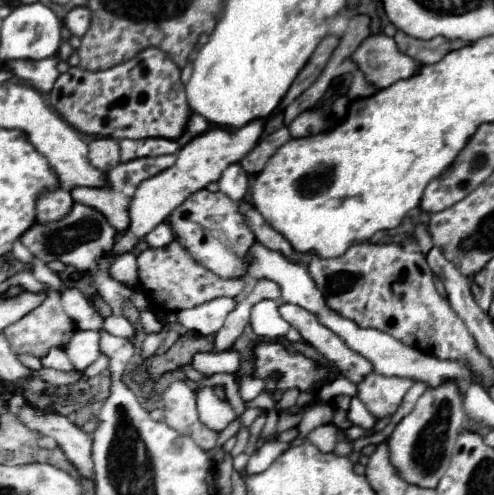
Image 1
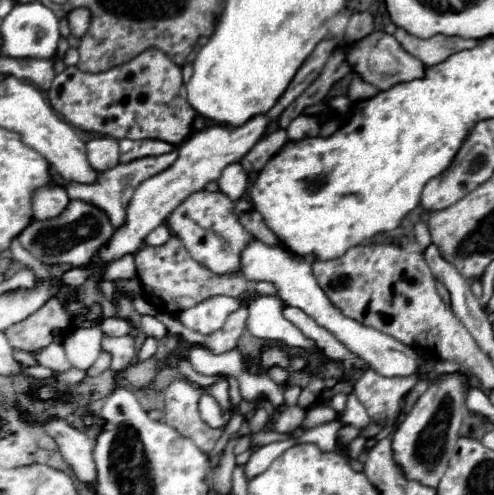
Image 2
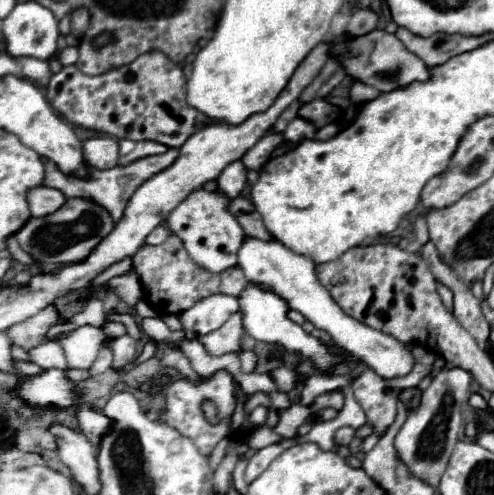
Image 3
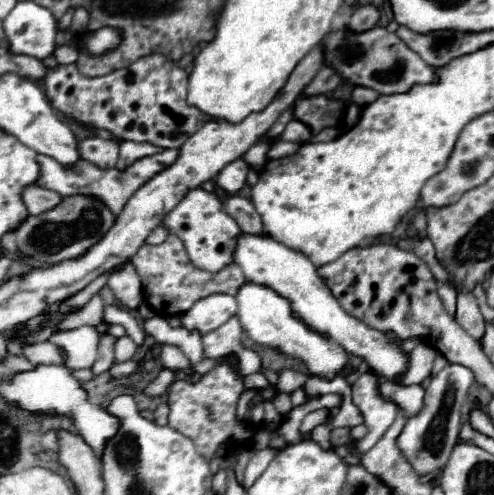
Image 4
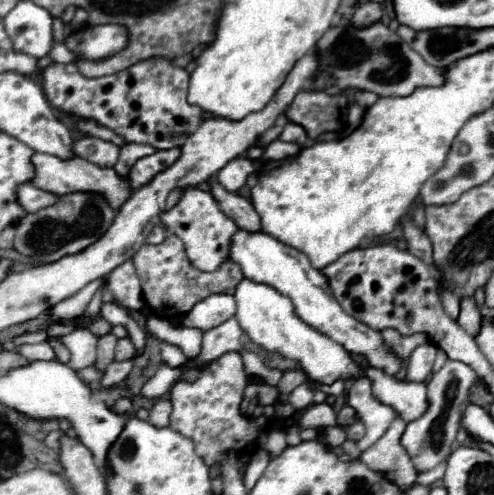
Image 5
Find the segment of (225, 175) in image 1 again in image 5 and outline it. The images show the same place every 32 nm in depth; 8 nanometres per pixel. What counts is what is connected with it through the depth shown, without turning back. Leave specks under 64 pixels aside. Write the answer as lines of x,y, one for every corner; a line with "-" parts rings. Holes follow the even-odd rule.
244,156
230,160
220,172
218,172
218,182
228,190
228,192
238,192
244,184
248,174
256,172
260,162
252,162

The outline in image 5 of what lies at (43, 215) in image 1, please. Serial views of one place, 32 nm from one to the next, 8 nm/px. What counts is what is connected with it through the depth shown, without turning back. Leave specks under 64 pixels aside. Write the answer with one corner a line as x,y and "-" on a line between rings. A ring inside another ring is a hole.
22,184
18,188
18,202
30,214
38,212
40,208
48,208
48,206
56,204
56,200
58,200
58,196
54,192
44,192
44,190
36,188
34,184

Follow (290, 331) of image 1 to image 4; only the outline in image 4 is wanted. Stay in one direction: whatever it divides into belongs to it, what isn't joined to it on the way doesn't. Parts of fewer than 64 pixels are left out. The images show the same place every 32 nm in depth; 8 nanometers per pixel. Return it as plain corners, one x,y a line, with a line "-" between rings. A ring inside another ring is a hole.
246,282
238,290
236,300
238,300
240,324
242,324
244,332
254,342
258,342
262,346
278,348
280,352
284,352
288,356
304,360
308,370
316,376
322,376
322,378
334,378
346,366
348,354
344,352
344,348
338,346
334,340
330,340
322,334
316,334
302,320
294,318
290,302
286,298
282,298
280,294
276,294
272,288
260,286
260,284
254,284
254,282

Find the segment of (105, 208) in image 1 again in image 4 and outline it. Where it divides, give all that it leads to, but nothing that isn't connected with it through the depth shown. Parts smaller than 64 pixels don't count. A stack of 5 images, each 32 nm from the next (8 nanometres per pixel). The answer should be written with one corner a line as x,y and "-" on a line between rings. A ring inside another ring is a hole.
164,150
160,154
154,154
154,156
146,156
146,158
140,158
136,160
132,166
124,168
124,170
118,170
118,168
108,168
108,170
102,170
102,168
96,168
94,164
88,164
86,160
80,160
76,166
72,168
64,168
60,166
54,158
50,156
38,156
38,162
40,162
40,168
42,168
42,176
38,180
38,186
42,188
48,188
48,190
56,190
60,192
62,196
76,196
76,194
84,194
84,196
96,196
102,204
106,204
110,208
110,212
116,216
120,216
124,204
128,202
128,198
144,184
148,182
154,174
162,172
164,168
168,168
174,160
178,158
178,150

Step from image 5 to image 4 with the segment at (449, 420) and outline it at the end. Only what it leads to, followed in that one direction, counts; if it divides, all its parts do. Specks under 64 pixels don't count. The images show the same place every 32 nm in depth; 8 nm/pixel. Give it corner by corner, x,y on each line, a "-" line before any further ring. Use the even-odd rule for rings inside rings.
446,364
436,376
432,376
432,382
424,394
424,408
416,416
410,416
406,420
396,444
418,476
432,474
448,464
452,448
456,446
460,436
464,414
462,410
468,400
468,388
472,382
474,374
468,368
460,364

